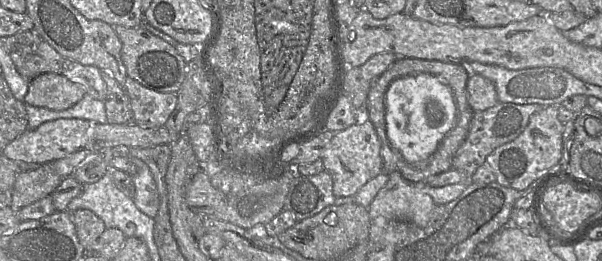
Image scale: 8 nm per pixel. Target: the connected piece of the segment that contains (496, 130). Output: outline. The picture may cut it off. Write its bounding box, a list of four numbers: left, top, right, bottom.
[452,102,547,177]

